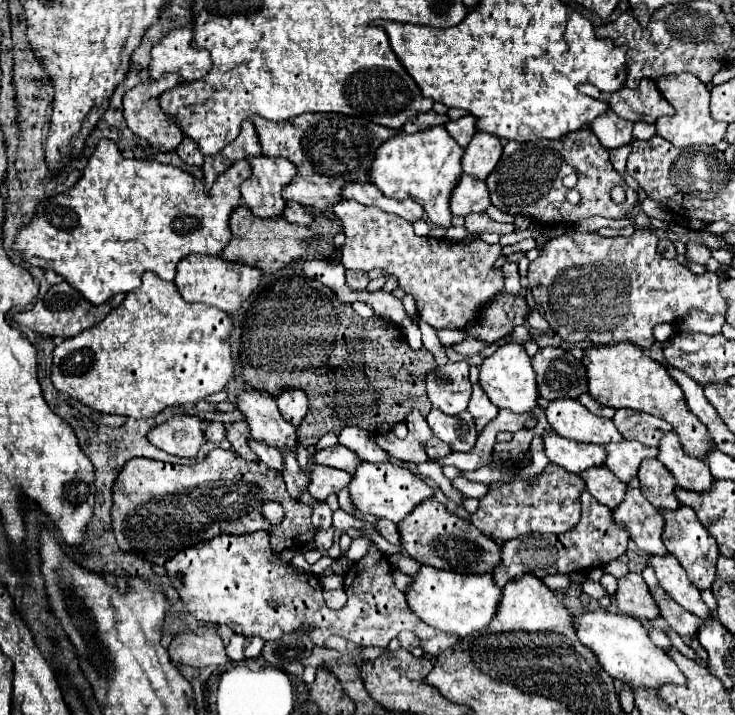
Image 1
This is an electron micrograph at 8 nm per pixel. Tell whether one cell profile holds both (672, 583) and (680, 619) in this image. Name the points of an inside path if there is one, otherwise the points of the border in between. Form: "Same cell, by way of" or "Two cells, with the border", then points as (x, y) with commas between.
Two cells, with the border (647, 565), (654, 569), (659, 585), (664, 589), (664, 592), (682, 608), (689, 610), (692, 614), (696, 614), (703, 621)

